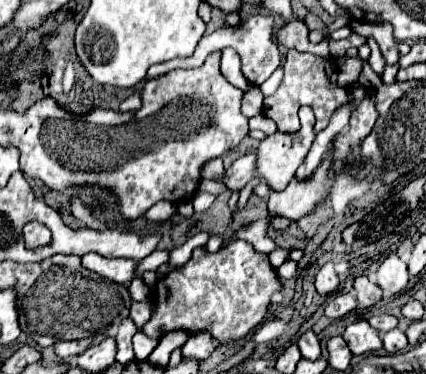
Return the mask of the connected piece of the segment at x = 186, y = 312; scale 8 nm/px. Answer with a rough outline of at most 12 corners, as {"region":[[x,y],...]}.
{"region":[[200,246],[156,282],[154,340],[238,344],[282,288],[268,254]]}

